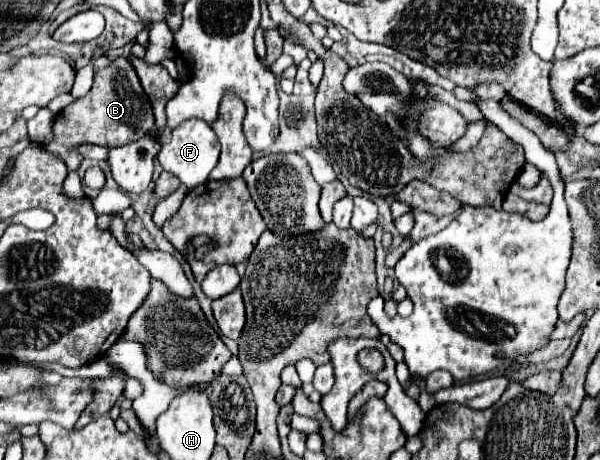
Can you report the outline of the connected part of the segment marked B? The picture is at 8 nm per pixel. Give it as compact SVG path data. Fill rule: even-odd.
M118 58L110 62L110 66L102 68L94 74L94 86L84 96L66 106L62 112L58 112L54 122L54 142L48 146L50 152L58 154L62 160L66 160L68 170L76 170L82 162L82 156L72 152L78 144L98 144L98 146L122 146L126 142L132 142L154 128L154 114L150 100L142 100L146 92L140 86L140 80L130 66L126 58Z

